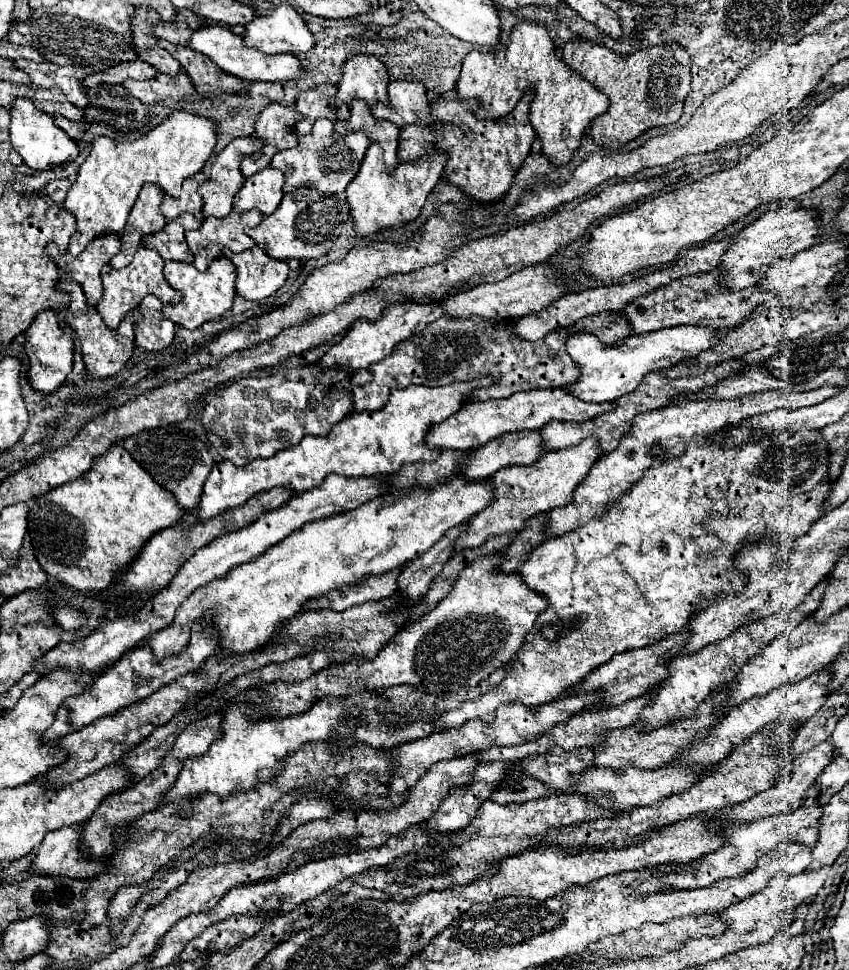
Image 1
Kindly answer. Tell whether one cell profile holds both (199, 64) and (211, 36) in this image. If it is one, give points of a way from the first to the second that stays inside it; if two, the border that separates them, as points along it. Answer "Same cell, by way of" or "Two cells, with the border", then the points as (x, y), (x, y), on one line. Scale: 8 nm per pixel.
Two cells, with the border (188, 46), (190, 49), (199, 51), (206, 55), (206, 57), (209, 57), (214, 62), (214, 65), (217, 65), (224, 73), (229, 73), (248, 83)

